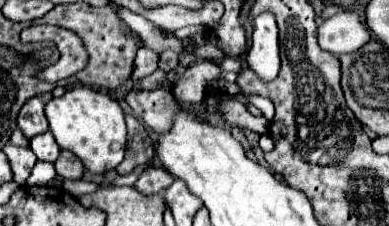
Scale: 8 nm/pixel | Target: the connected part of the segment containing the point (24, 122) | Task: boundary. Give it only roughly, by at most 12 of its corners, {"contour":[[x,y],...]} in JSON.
{"contour":[[50,92],[30,98],[20,114],[18,128],[26,138],[48,130],[44,106]]}

